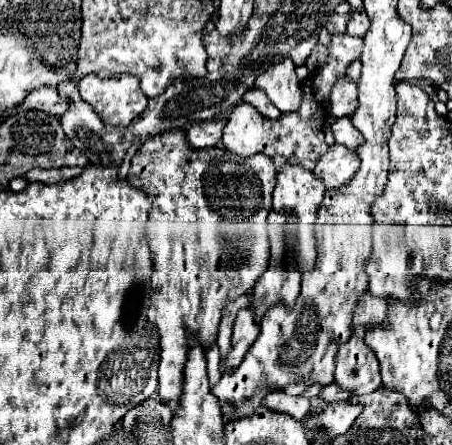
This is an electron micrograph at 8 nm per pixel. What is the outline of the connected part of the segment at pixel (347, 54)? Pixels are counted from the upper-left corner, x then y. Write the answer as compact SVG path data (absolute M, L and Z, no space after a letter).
M331 34L327 62L319 70L313 70L301 84L301 90L303 90L301 108L295 112L283 112L277 120L267 120L251 104L245 104L245 102L237 104L223 130L225 148L239 156L253 156L261 152L273 158L279 154L289 164L301 164L307 170L313 170L319 156L323 156L323 152L329 150L329 146L323 140L323 126L327 118L331 86L347 70L349 62L360 58L362 50L363 40L361 38L353 38L349 34Z

